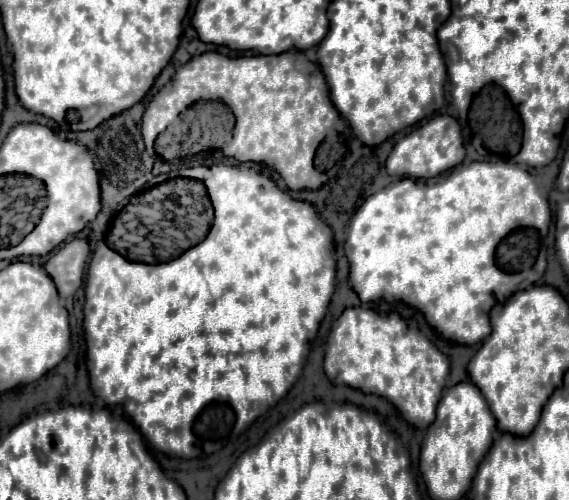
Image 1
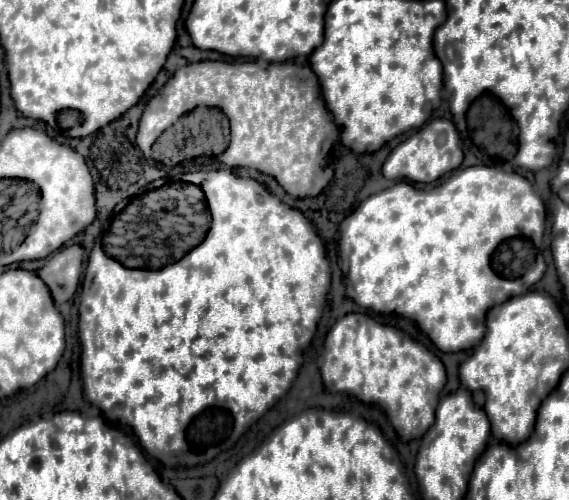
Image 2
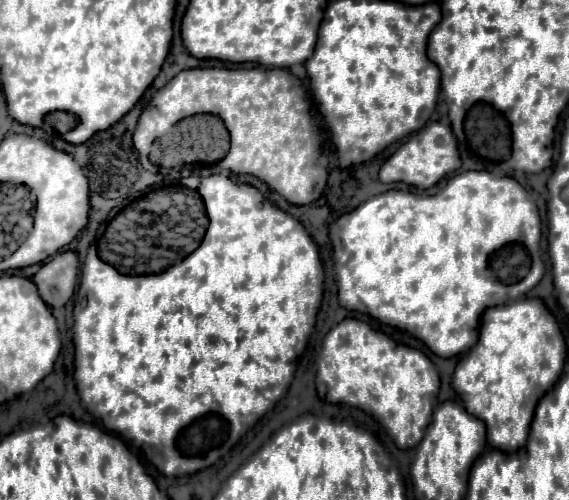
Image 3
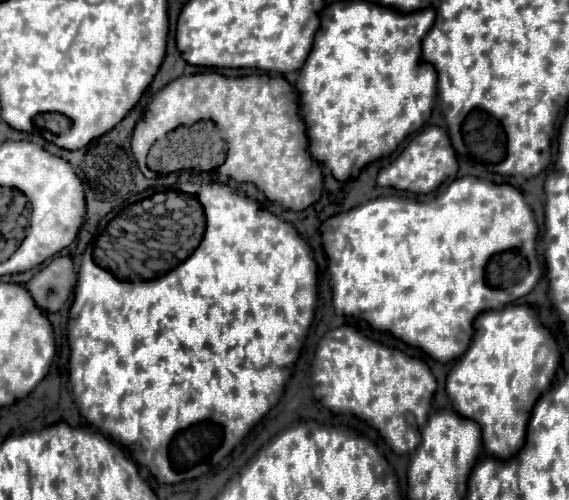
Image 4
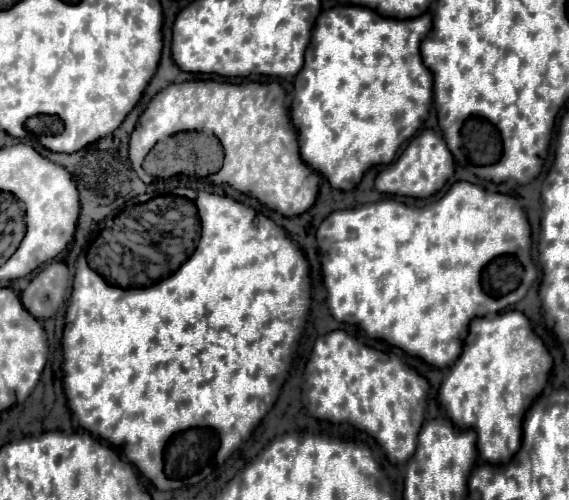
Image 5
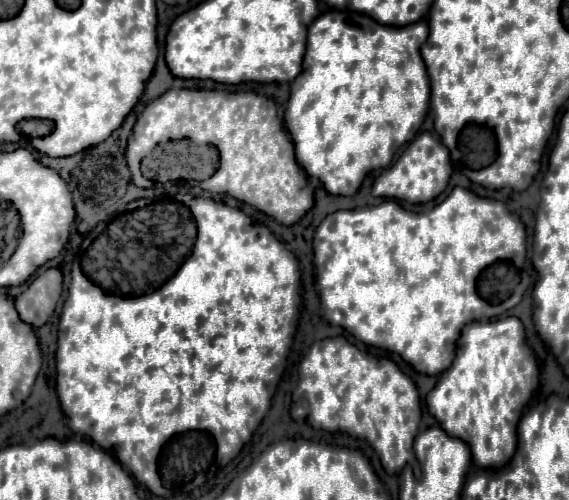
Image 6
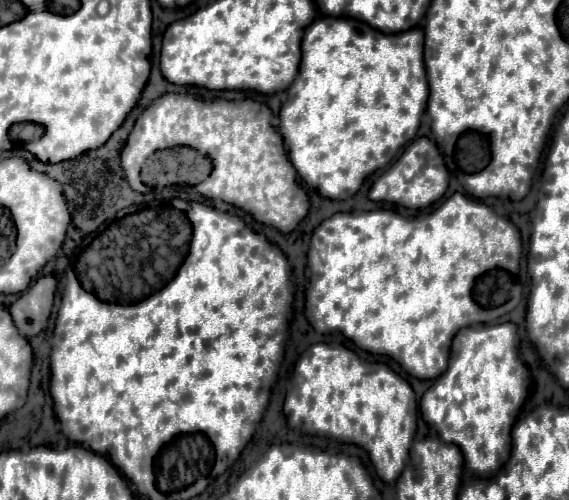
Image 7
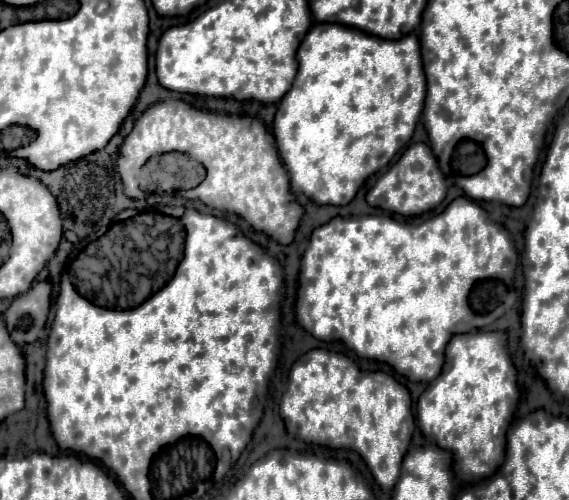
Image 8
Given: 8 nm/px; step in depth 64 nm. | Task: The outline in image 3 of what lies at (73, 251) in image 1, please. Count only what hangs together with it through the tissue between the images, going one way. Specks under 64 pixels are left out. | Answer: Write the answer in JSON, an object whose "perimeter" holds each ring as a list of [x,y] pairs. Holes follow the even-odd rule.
{"perimeter":[[[72,250],[58,252],[34,274],[32,280],[48,306],[64,306],[72,298],[78,282],[78,254]]]}

